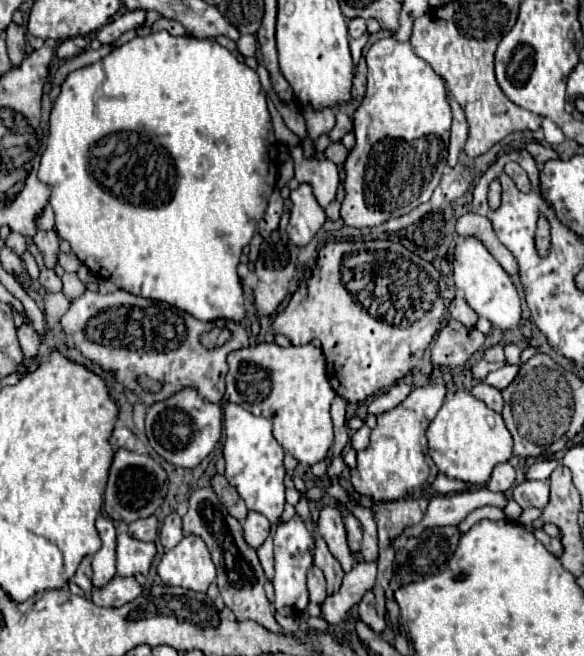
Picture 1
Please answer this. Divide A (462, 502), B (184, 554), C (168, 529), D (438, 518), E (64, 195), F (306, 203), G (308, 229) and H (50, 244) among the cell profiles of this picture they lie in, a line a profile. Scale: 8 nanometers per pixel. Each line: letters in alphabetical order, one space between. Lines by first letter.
A D
B
C
E
F G
H

